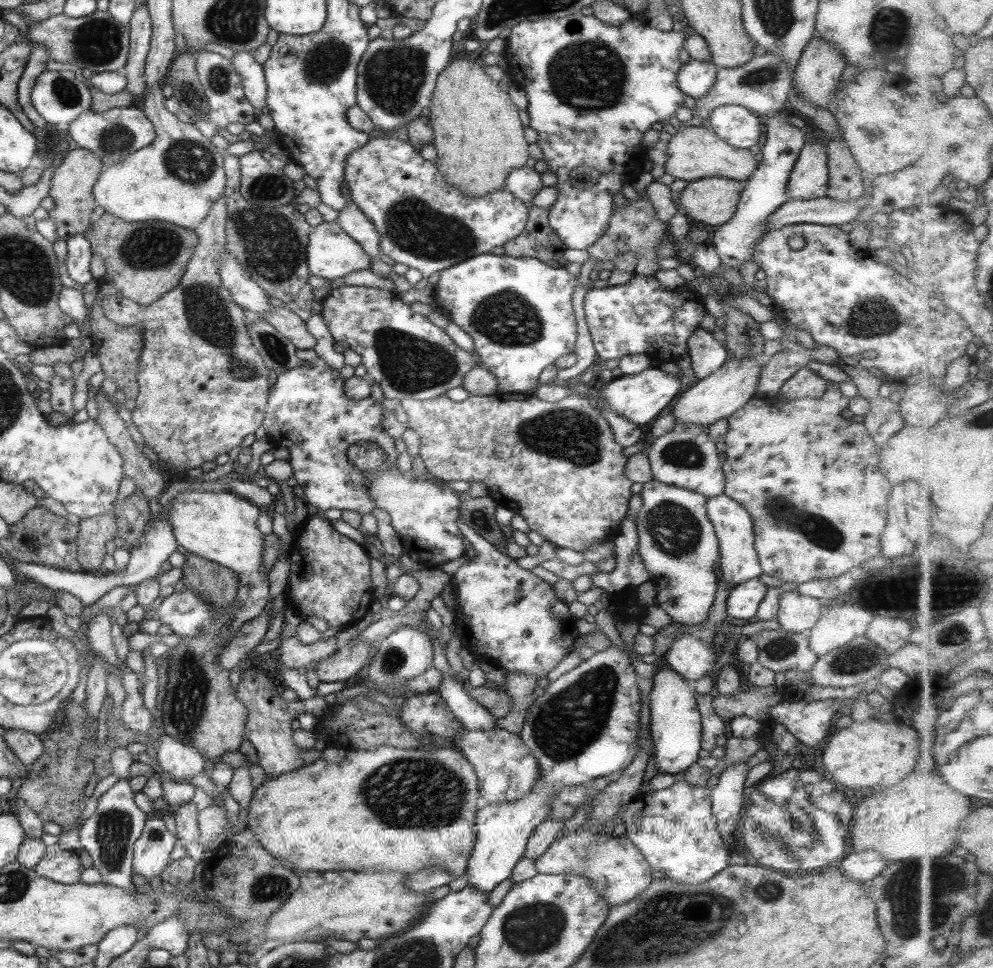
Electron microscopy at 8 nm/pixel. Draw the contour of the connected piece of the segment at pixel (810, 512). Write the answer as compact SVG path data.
M828 388L819 398L791 399L784 404L777 402L777 399L773 402L773 400L751 398L743 407L738 408L733 414L725 418L727 430L722 437L725 443L725 462L722 465L723 493L740 504L751 516L754 534L753 546L761 572L774 576L779 579L781 584L791 581L793 584L801 584L801 582L809 582L813 578L835 578L835 576L847 572L861 562L865 562L867 558L879 555L879 550L881 550L879 536L885 527L885 504L887 504L887 494L890 493L889 490L892 486L883 476L879 476L879 478L875 476L875 472L878 472L879 454L877 454L875 443L867 433L863 423L852 422L841 417L841 410L845 410L847 406L848 398L843 397L839 389Z

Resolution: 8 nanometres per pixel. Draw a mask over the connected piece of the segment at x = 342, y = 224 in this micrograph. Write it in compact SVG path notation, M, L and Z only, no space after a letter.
M344 181L341 184L341 193L342 197L347 201L337 211L337 217L334 221L347 236L359 244L359 247L369 255L369 258L374 257L380 250L379 235L375 231L373 223L359 211L359 208L355 207L355 203L350 199L348 184L345 184Z

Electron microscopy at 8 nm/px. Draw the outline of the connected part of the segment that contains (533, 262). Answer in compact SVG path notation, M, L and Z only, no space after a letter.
M489 252L459 261L437 274L435 296L430 300L434 314L454 322L473 339L472 354L477 366L495 376L497 393L531 395L539 386L541 371L553 365L557 358L574 352L577 334L571 299L577 281L576 275L570 274L564 267L553 268L537 258L513 258Z

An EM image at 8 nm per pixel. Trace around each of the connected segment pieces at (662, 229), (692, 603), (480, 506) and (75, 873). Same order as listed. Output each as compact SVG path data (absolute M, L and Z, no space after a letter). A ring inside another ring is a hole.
M639 197L636 200L627 200L626 205L613 204L611 218L607 220L607 230L586 248L586 251L591 258L597 258L599 262L605 260L613 262L613 259L621 253L633 253L637 257L634 272L643 276L653 275L659 270L660 259L655 253L655 248L661 239L664 236L667 238L669 234L667 222L655 218L655 208L651 202Z
M658 480L642 484L642 505L635 521L639 558L655 583L655 608L667 613L670 620L693 626L708 616L715 590L720 581L714 568L719 560L718 540L706 515L706 498L685 488L677 488Z
M457 492L459 495L459 514L461 520L473 528L479 536L485 538L496 548L501 548L508 540L508 534L494 519L496 501L489 495L469 497L467 492Z
M57 844L47 846L41 860L32 869L38 876L58 884L76 884L83 870L75 852L62 850Z

